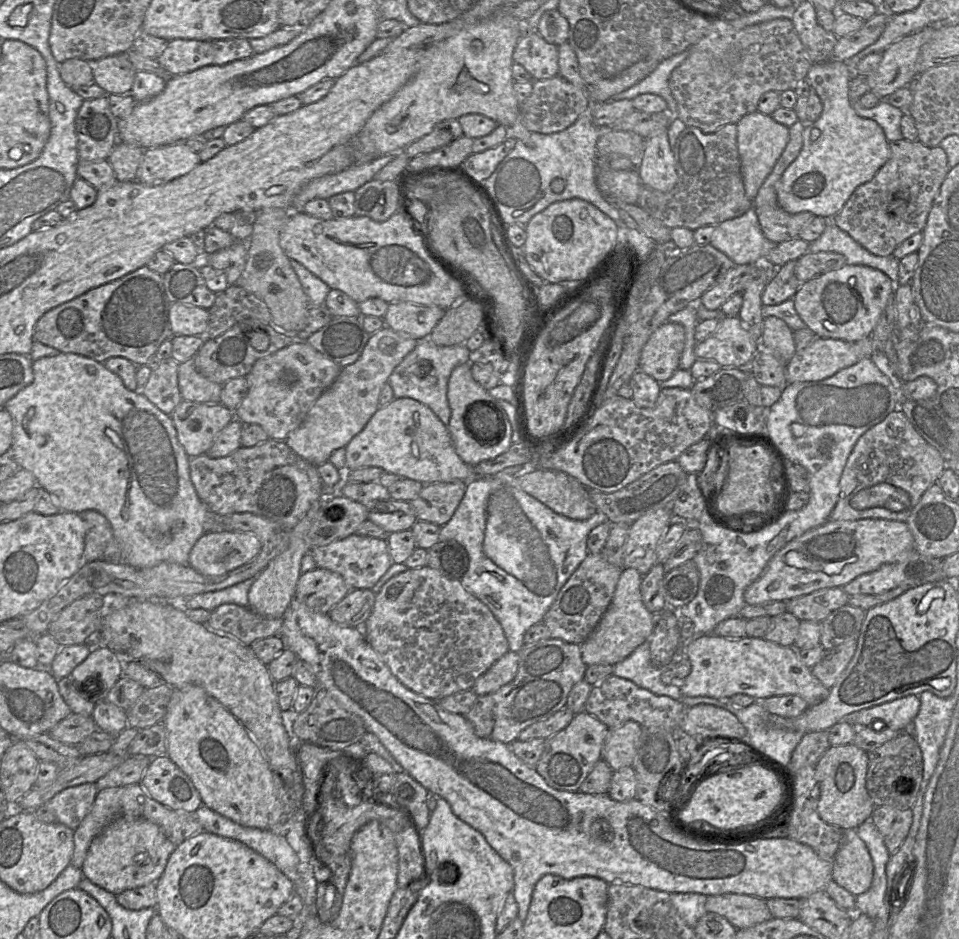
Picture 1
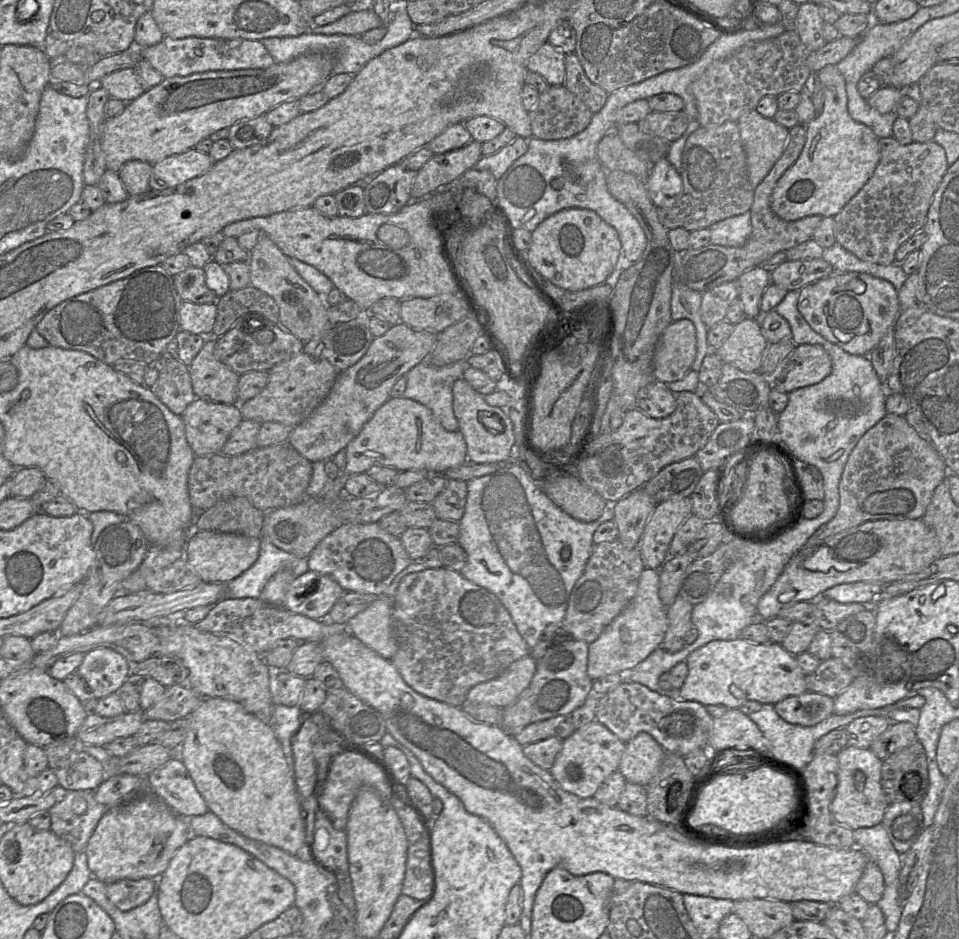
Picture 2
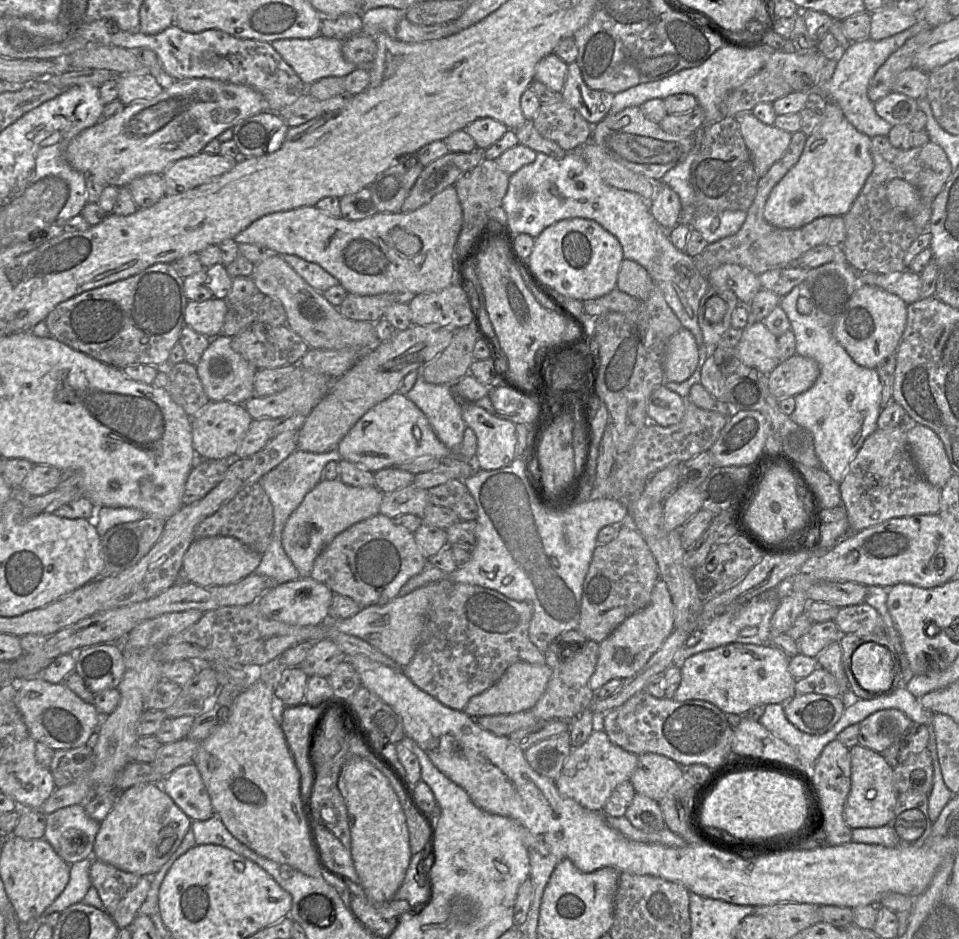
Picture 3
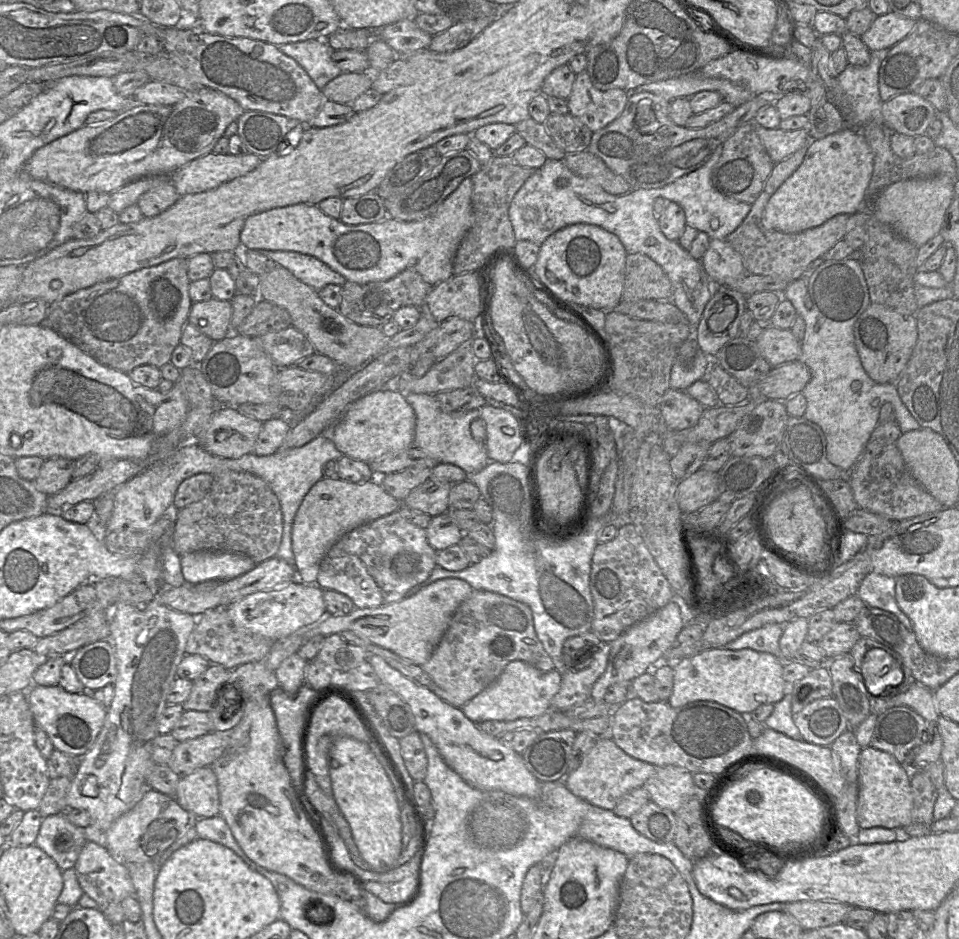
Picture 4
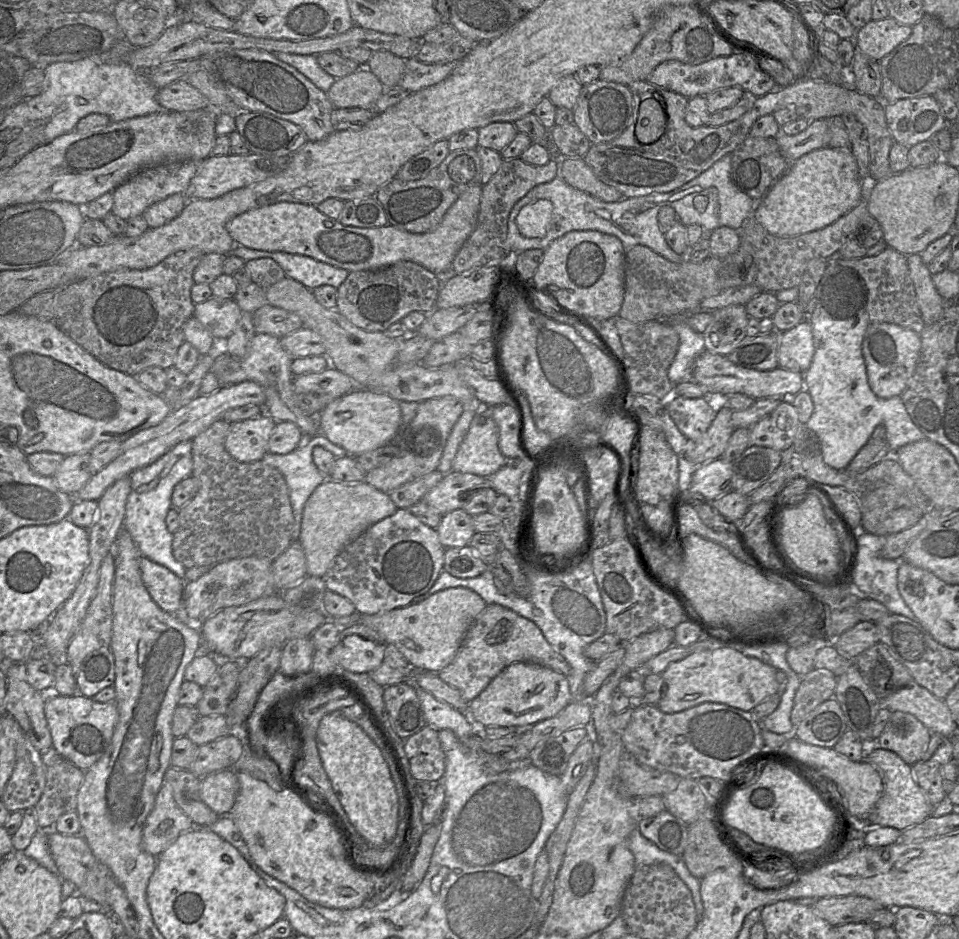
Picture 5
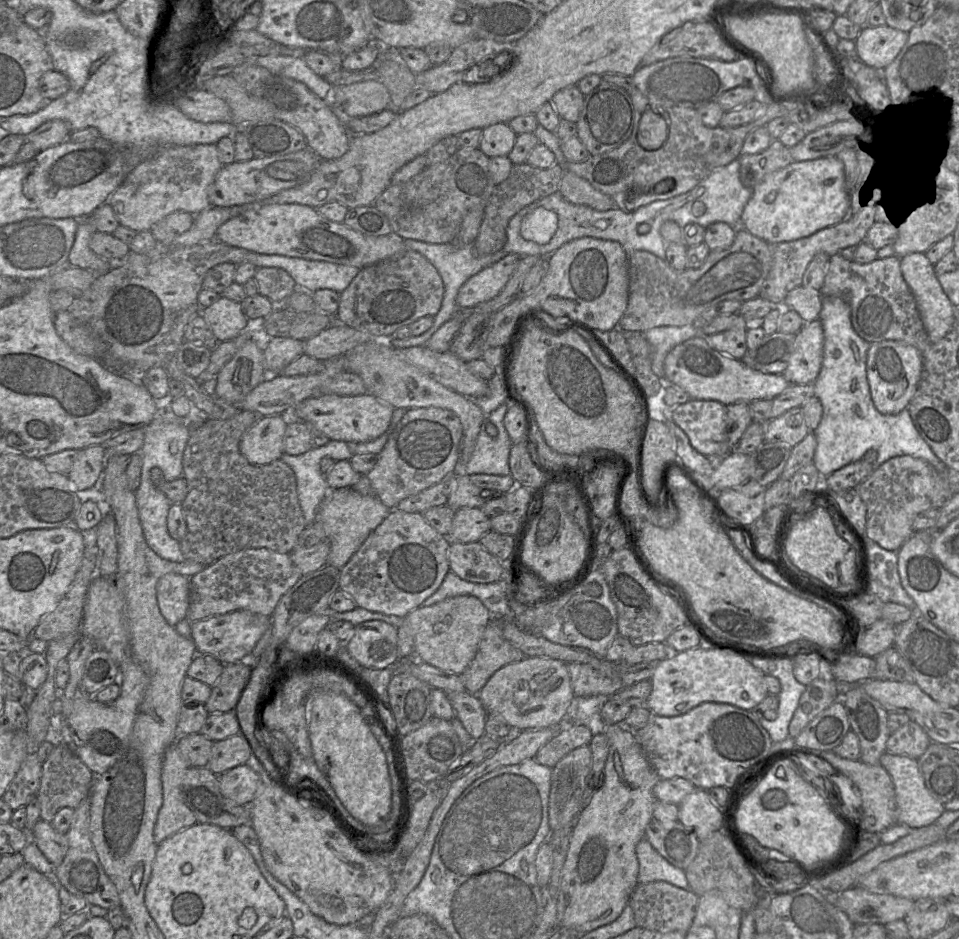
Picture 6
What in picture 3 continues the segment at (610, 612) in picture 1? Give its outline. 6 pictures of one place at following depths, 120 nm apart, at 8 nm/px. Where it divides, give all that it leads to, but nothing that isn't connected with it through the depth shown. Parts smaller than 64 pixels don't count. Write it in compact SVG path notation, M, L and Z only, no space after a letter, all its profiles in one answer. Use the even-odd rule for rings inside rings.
M658 579L649 603L638 612L625 619L606 639L599 643L598 659L590 678L590 688L596 692L611 679L627 679L640 671L652 655L660 648L665 639L674 630L674 607L665 582Z

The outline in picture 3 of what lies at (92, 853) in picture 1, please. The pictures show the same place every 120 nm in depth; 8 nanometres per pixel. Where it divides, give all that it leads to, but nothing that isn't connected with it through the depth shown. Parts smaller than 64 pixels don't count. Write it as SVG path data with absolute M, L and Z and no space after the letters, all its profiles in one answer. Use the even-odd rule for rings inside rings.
M141 783L119 792L112 810L100 824L91 858L122 871L152 877L176 852L192 825L159 783Z

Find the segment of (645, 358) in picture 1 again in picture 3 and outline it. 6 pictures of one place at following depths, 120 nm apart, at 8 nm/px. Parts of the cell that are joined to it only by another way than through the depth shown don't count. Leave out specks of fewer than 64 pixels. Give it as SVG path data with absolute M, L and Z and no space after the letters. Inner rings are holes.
M682 327L668 341L664 358L665 382L681 383L696 370L699 362L699 346L694 335Z

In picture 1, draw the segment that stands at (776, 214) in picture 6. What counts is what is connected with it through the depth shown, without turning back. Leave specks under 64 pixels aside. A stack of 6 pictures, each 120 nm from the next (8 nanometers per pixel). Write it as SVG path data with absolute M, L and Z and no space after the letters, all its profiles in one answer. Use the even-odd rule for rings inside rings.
M831 59L812 64L806 80L821 99L823 110L815 122L805 127L799 155L777 182L777 200L791 214L806 211L834 218L854 190L869 182L887 162L889 142L876 121L860 117L852 108L847 63Z

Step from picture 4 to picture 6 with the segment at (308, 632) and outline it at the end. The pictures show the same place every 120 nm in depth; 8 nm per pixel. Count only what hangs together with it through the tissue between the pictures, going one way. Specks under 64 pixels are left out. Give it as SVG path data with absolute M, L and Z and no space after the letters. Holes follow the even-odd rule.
M462 595L428 607L418 607L404 617L403 623L413 638L414 655L418 660L460 675L474 659L483 633L492 617L478 598Z

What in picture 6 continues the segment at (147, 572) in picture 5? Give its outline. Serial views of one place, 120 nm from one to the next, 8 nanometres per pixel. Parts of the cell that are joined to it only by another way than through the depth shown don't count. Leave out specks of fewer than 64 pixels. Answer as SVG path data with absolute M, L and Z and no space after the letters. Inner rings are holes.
M168 573L157 582L156 595L160 612L169 625L175 627L188 617L190 578Z

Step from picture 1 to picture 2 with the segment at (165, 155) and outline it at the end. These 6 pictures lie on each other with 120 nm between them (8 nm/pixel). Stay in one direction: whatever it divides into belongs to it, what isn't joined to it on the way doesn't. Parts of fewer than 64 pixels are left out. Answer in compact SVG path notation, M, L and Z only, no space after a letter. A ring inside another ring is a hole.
M194 148L181 154L169 156L152 166L149 180L151 191L164 191L176 187L207 172L214 161Z

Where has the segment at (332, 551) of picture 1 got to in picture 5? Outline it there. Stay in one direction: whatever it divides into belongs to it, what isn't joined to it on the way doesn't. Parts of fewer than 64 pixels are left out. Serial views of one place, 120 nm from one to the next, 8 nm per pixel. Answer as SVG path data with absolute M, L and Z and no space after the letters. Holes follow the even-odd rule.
M397 509L389 517L370 526L351 541L334 559L322 577L328 591L348 599L361 615L376 615L405 607L425 594L435 583L444 565L445 548L435 529L420 522L408 509Z

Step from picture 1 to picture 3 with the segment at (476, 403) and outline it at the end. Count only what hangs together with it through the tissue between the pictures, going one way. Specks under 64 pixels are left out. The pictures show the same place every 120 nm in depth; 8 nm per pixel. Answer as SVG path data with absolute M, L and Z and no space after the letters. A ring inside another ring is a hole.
M459 400L462 418L477 438L474 463L478 469L496 470L509 466L516 458L515 424L502 419L474 402Z

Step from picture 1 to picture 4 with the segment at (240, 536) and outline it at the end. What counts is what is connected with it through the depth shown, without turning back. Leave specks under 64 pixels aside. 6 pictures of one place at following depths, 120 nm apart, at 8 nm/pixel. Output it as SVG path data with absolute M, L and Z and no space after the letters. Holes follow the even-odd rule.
M199 551L180 556L181 571L187 584L222 582L251 571L256 563L233 552Z

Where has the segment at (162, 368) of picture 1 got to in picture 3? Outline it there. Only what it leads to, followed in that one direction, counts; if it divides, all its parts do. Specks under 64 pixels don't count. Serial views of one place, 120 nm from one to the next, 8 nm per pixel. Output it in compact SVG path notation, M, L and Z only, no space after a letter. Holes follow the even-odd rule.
M185 361L175 364L167 376L166 391L190 418L210 401L194 365Z

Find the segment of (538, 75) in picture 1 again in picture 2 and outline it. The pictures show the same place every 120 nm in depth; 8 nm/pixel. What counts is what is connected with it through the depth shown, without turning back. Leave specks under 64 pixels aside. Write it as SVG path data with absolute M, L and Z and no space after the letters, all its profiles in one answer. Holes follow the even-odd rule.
M549 42L544 43L529 57L527 70L541 75L550 86L563 85L565 80L565 54Z

